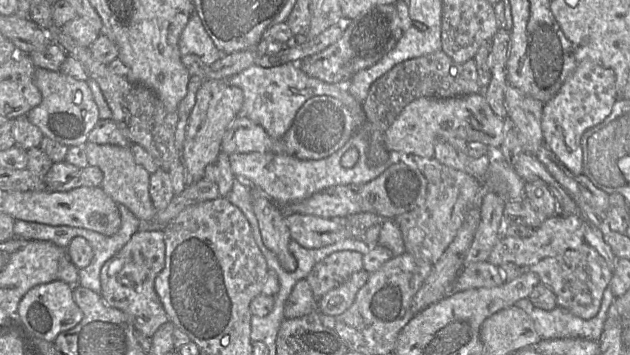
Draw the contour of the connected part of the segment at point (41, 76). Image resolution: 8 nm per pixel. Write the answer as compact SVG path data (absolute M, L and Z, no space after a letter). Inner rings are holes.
M36 68L34 84L42 95L41 103L29 111L28 120L37 126L45 137L67 147L85 145L89 133L100 120L98 107L86 81L76 80L60 71Z

